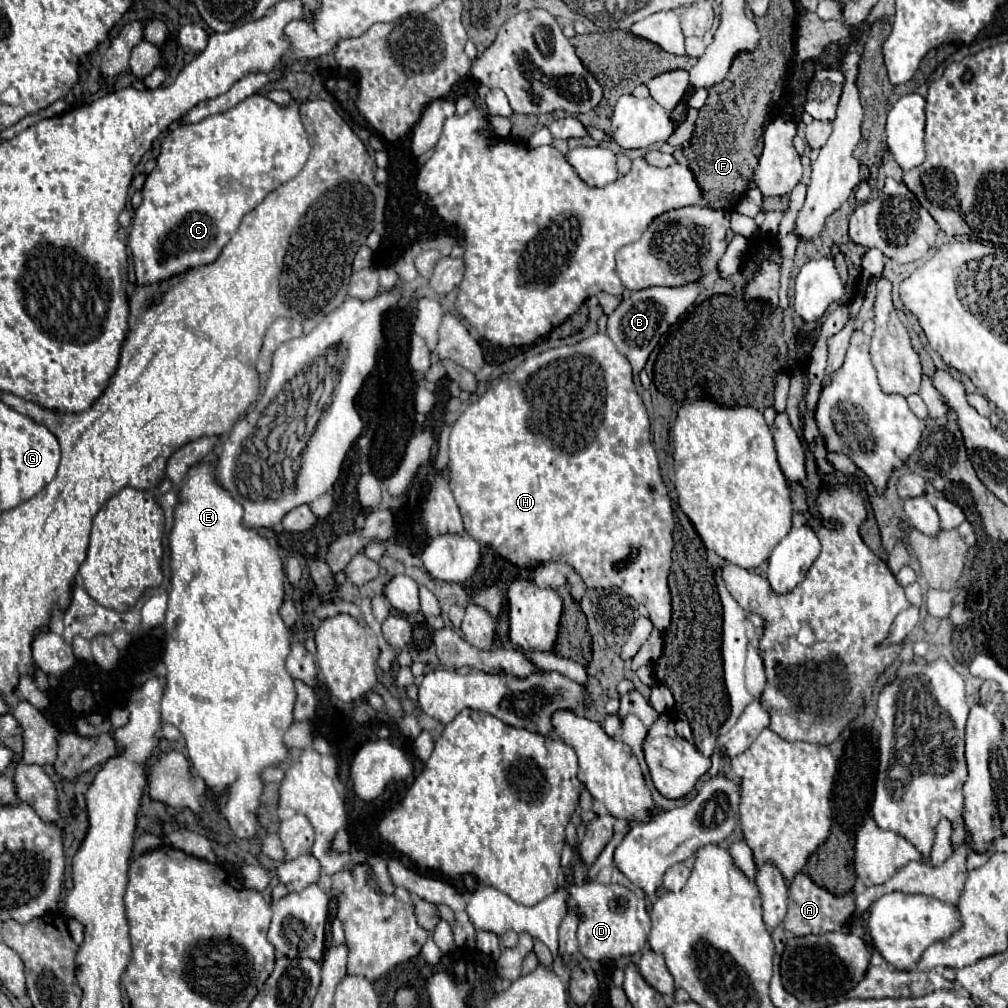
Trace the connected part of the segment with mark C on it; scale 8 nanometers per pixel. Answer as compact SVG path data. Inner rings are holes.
M255 94L227 112L207 116L195 124L177 124L167 132L157 156L157 166L145 180L143 202L133 214L129 234L129 248L139 286L157 284L191 268L215 262L233 232L237 232L245 212L251 212L273 188L301 172L311 146L297 108L299 102L277 106L269 98Z

